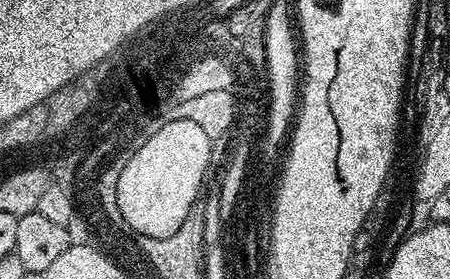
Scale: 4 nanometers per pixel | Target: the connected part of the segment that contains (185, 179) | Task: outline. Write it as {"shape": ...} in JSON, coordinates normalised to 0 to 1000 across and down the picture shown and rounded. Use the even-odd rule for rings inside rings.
{"shape":[[[389,434],[358,455],[280,581],[262,656],[264,756],[280,810],[298,821],[302,842],[344,857],[371,857],[407,810],[416,756],[442,717],[442,695],[458,659],[453,620],[464,606],[476,505],[460,491],[460,470],[442,441]],[[393,563],[438,563],[429,620],[402,620]]]}

